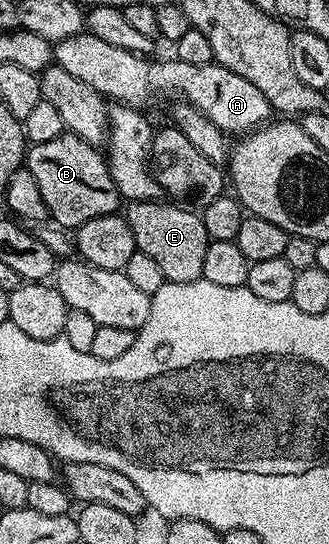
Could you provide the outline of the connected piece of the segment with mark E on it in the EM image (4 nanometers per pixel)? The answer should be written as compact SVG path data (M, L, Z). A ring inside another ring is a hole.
M168 200L134 202L127 208L129 210L126 211L126 217L134 232L136 248L155 260L162 271L164 281L197 281L202 272L202 259L206 256L206 248L210 241L206 224L202 224L199 213L195 209L185 208Z

